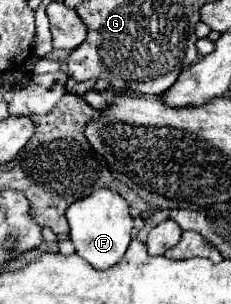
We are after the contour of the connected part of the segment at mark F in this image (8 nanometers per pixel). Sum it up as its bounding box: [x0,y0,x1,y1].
[66,188,132,270]

